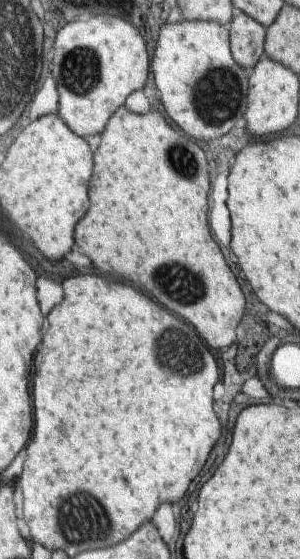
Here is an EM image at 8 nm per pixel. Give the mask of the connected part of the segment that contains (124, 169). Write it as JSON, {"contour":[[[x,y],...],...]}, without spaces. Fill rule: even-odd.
{"contour":[[[124,105],[115,111],[113,117],[107,122],[106,129],[100,133],[100,136],[101,142],[94,155],[94,177],[91,178],[88,191],[91,197],[91,215],[87,215],[87,219],[83,219],[83,223],[79,223],[79,231],[75,231],[75,243],[79,247],[79,253],[87,255],[93,261],[93,265],[95,265],[95,269],[99,273],[103,273],[103,275],[117,275],[117,277],[121,277],[121,279],[125,279],[129,283],[139,285],[153,299],[163,303],[167,309],[171,309],[179,317],[187,319],[187,323],[195,323],[195,327],[199,327],[199,335],[202,335],[203,339],[206,339],[213,349],[229,347],[236,340],[235,329],[237,329],[237,325],[239,325],[241,317],[243,317],[243,311],[247,308],[247,303],[241,285],[242,282],[227,267],[227,263],[225,263],[217,243],[213,241],[211,229],[209,229],[207,195],[209,195],[211,183],[209,183],[209,169],[207,169],[207,159],[205,159],[203,149],[197,143],[193,143],[191,139],[187,139],[183,133],[175,131],[161,113],[149,112],[145,115],[139,115],[127,109]]]}

